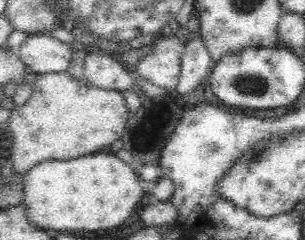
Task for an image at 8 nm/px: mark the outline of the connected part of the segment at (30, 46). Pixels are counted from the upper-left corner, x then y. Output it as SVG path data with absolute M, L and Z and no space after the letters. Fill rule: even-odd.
M49 35L29 36L16 51L20 61L37 74L64 72L72 60L73 48Z

